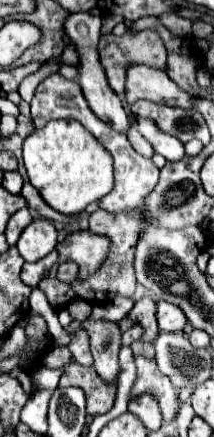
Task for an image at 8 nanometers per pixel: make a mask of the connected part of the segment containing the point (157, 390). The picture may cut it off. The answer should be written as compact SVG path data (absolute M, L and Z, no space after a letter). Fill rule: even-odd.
M137 357L135 365L137 365L137 379L135 379L135 385L131 389L129 399L139 397L141 393L151 395L159 403L163 421L171 421L175 417L175 413L177 413L177 391L171 385L169 377L163 375L157 369L155 361L151 361L151 359Z

